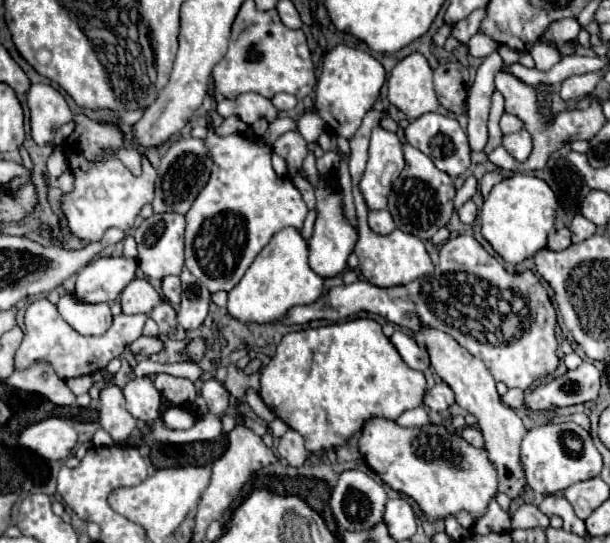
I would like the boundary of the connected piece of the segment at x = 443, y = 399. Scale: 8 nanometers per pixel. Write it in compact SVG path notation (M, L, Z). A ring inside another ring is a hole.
M437 382L437 384L425 394L423 402L425 402L431 410L435 410L435 412L443 412L443 410L447 410L455 400L453 400L451 388L449 388L445 382Z

